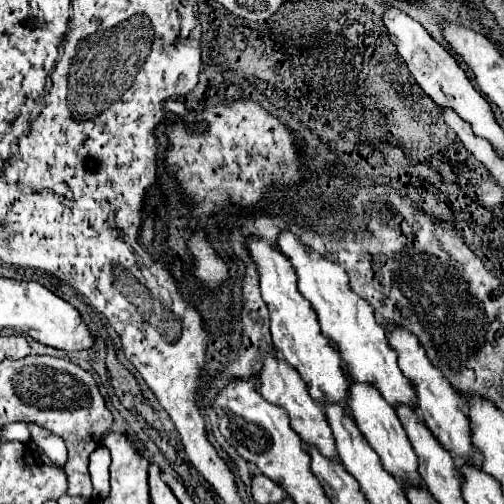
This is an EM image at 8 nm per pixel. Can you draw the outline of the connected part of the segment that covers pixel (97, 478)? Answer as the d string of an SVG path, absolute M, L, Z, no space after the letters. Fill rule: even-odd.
M101 446L89 456L89 472L95 488L93 498L105 498L109 494L109 464L111 456L105 446Z

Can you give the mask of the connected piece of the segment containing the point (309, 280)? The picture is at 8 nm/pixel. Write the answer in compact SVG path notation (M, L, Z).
M281 230L277 238L279 250L291 260L297 272L297 286L299 292L311 302L313 310L317 312L321 332L339 348L341 360L349 376L357 382L373 384L389 404L409 404L417 408L413 386L405 380L403 372L397 368L397 354L389 348L385 338L385 328L375 320L373 306L357 296L349 286L349 276L343 266L329 258L311 258L309 250L291 230Z

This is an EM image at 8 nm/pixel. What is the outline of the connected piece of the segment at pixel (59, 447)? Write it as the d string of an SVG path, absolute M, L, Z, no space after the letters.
M29 424L29 430L31 430L31 438L51 458L53 464L63 466L67 462L67 448L65 448L65 442L59 436L53 436L51 432L45 432L43 428L37 428L37 424Z

